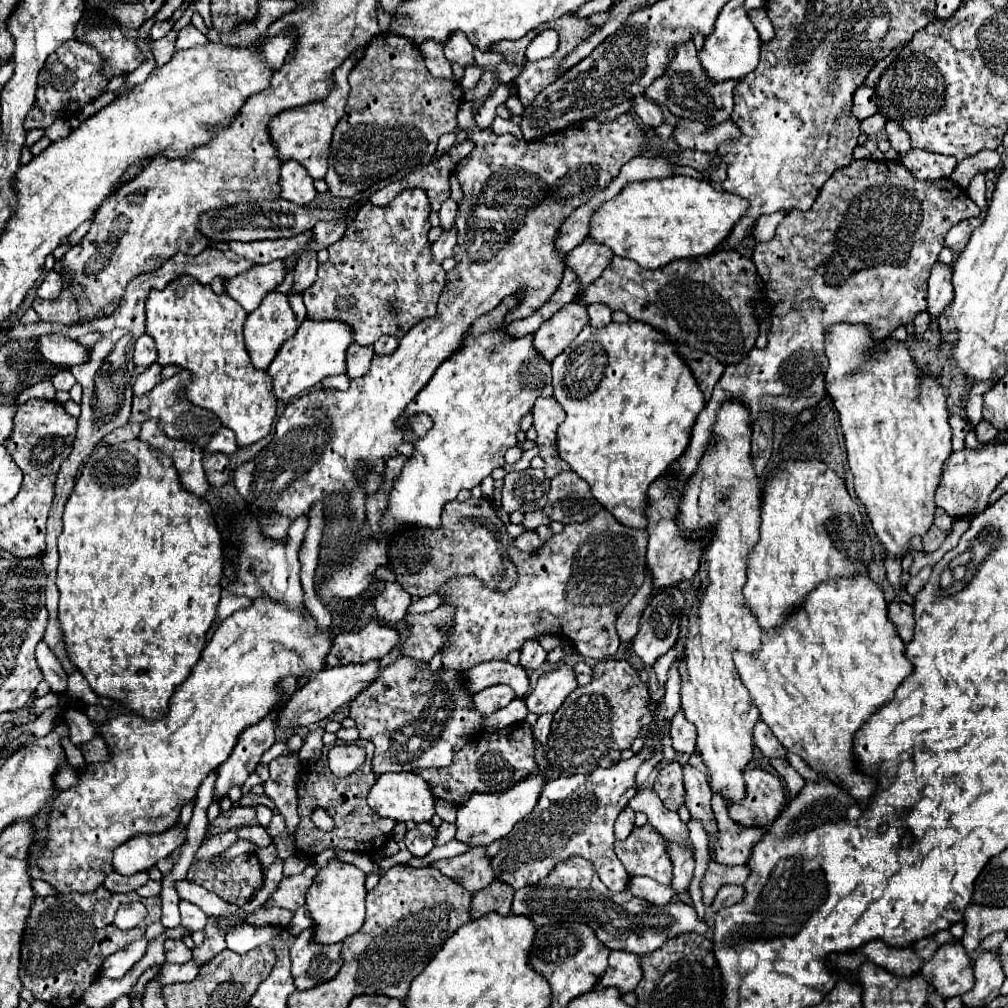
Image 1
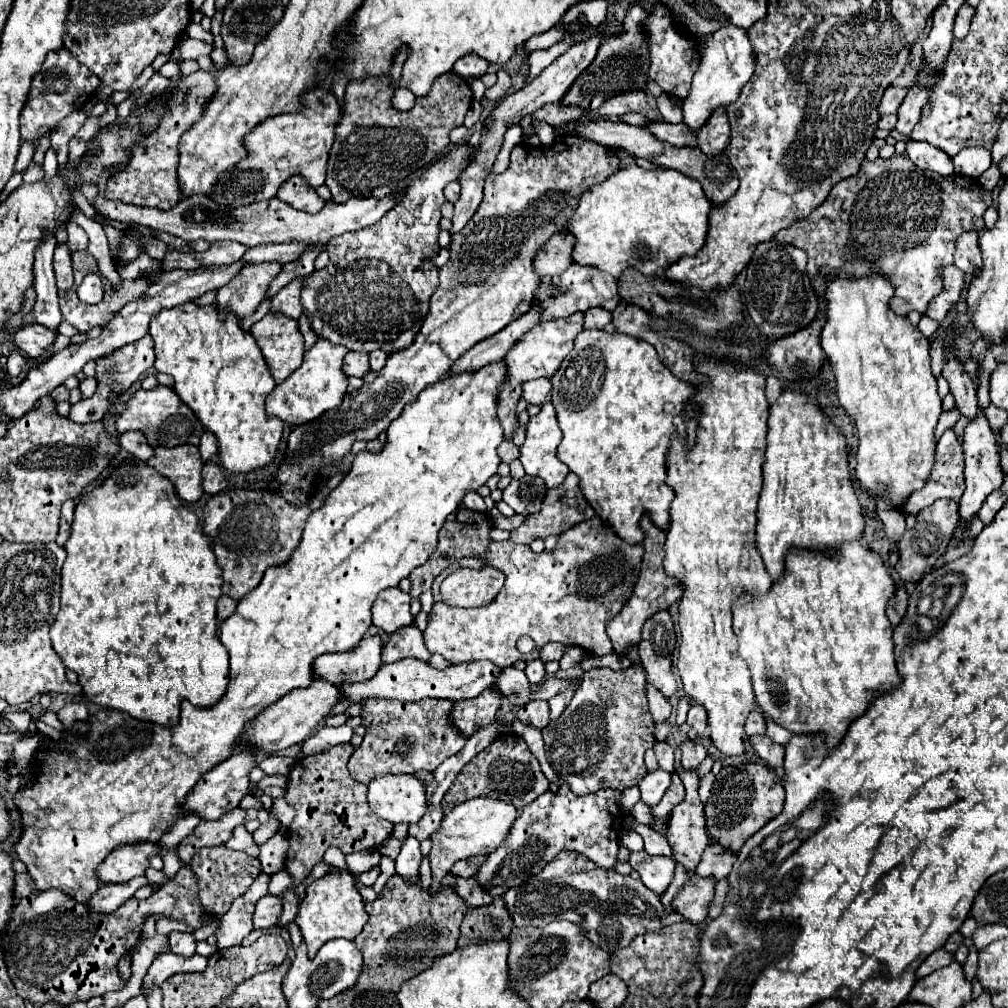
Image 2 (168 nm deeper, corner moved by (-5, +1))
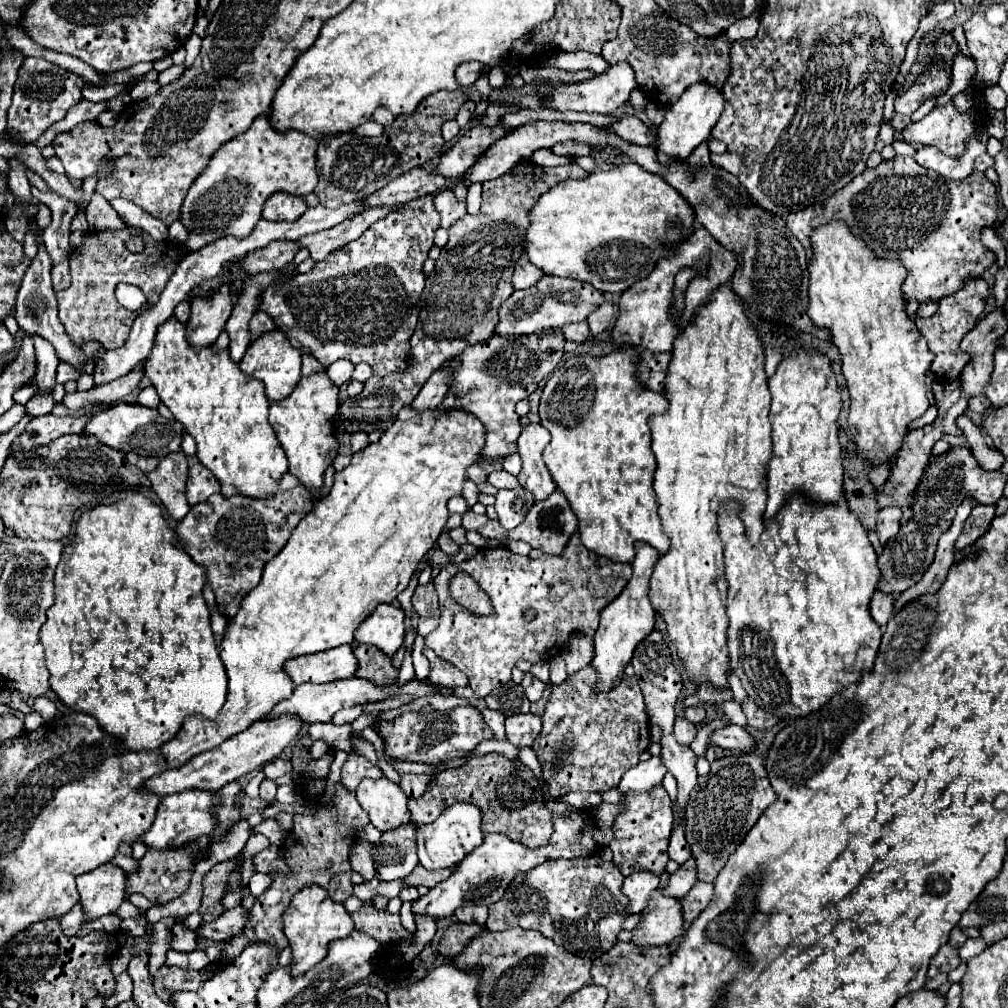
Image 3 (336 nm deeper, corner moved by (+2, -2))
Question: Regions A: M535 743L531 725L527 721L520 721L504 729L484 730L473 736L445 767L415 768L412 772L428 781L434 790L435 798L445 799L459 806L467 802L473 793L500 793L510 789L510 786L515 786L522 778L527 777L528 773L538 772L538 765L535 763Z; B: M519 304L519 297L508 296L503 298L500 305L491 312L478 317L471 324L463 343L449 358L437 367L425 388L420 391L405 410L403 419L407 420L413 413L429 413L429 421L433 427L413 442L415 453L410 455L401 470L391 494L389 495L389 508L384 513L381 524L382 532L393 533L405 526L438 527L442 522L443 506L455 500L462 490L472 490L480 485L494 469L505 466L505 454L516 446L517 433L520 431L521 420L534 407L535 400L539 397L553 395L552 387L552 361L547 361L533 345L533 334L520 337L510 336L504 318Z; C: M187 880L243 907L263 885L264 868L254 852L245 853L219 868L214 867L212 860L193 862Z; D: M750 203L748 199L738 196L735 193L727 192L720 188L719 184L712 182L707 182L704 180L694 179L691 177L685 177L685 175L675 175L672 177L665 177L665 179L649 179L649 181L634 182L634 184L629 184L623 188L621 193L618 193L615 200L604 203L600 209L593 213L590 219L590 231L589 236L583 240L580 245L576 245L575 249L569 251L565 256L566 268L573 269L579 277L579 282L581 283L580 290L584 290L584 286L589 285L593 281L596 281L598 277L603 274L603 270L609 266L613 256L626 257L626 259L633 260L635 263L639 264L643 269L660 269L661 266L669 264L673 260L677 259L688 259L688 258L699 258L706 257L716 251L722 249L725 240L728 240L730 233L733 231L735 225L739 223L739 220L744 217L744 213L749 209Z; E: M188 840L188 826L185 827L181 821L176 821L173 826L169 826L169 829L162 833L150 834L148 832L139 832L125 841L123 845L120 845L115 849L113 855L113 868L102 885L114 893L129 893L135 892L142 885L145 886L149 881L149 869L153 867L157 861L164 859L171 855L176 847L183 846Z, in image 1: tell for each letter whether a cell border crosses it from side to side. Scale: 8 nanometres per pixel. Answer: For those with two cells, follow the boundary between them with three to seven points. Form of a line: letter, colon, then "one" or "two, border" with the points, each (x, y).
A: one
B: one
C: one
D: two, border (589, 236), (606, 245), (614, 254)
E: two, border (114, 870), (125, 875), (140, 870), (146, 871)

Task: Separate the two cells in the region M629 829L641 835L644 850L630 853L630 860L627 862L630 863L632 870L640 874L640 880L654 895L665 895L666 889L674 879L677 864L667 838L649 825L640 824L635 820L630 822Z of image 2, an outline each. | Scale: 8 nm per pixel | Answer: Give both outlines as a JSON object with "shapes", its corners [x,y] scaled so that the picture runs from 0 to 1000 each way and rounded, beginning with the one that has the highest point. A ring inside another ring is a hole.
{"shapes":[[[[628,813],[625,815],[624,822],[636,828],[639,835],[639,844],[646,849],[661,849],[668,851],[668,843],[663,837],[662,831],[657,829],[655,825],[651,825],[642,817],[635,817]]],[[[639,843],[625,846],[622,855],[635,867],[635,873],[651,889],[660,888],[670,869],[672,854],[661,849],[646,849]]]]}

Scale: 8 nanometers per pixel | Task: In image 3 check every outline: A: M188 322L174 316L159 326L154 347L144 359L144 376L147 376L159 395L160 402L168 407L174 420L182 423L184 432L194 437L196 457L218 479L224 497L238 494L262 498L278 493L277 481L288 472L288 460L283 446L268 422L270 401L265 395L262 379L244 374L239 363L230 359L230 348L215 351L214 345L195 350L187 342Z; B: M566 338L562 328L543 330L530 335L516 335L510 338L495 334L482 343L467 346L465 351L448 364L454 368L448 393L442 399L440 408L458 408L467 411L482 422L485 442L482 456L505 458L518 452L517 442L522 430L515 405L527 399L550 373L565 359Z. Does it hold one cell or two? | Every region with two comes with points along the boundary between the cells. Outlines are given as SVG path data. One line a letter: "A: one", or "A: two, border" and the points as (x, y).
A: one
B: one

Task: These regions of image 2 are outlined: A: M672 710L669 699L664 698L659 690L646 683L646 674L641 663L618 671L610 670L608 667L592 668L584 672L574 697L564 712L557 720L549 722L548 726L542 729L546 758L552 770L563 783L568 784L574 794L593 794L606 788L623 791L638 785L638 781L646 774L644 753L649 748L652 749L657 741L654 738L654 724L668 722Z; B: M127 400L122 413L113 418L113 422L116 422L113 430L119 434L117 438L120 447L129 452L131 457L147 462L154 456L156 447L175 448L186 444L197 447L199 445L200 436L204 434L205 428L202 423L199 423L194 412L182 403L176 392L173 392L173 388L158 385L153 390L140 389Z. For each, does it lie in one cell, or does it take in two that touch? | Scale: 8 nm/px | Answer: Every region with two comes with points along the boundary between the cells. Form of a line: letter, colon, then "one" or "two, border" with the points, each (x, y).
A: two, border (647, 684), (645, 691), (648, 711), (655, 722)
B: two, border (119, 435), (128, 430), (139, 431), (153, 449)

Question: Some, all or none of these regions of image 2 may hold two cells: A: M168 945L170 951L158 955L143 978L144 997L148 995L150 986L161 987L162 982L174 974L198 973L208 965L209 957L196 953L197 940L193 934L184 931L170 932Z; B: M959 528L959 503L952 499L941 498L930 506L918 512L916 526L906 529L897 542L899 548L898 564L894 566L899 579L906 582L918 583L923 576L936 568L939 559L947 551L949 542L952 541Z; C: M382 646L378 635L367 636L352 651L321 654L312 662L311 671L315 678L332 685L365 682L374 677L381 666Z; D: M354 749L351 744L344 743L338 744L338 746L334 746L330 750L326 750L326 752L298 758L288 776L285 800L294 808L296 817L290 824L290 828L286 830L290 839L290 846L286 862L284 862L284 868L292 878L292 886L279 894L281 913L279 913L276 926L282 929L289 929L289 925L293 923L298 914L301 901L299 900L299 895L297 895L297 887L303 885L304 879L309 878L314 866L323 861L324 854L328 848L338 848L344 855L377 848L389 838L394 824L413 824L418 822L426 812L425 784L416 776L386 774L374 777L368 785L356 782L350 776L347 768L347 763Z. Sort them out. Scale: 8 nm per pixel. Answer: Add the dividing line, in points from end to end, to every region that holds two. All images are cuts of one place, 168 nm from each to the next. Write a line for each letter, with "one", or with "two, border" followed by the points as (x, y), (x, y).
A: two, border (170, 951), (182, 956), (195, 953)
B: one
C: one
D: two, border (367, 785), (367, 803), (380, 817), (393, 824)

